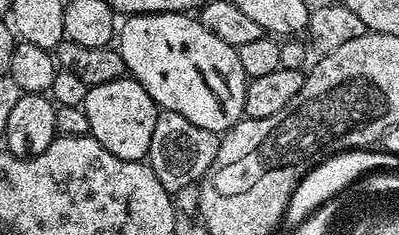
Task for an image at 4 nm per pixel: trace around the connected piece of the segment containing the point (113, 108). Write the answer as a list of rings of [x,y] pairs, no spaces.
[[[125,77],[88,88],[83,109],[86,121],[90,121],[92,138],[97,139],[107,151],[114,153],[114,157],[140,161],[147,156],[150,137],[154,137],[158,104],[137,79]]]

